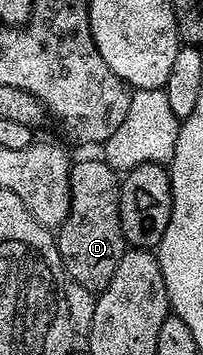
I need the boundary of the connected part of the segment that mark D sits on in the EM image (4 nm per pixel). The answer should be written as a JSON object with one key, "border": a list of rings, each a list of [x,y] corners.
{"border":[[[103,159],[79,161],[70,166],[69,187],[71,206],[67,218],[58,226],[59,254],[64,274],[74,284],[85,287],[93,294],[102,293],[117,271],[125,252],[121,215],[119,214],[119,187],[121,177]]]}

